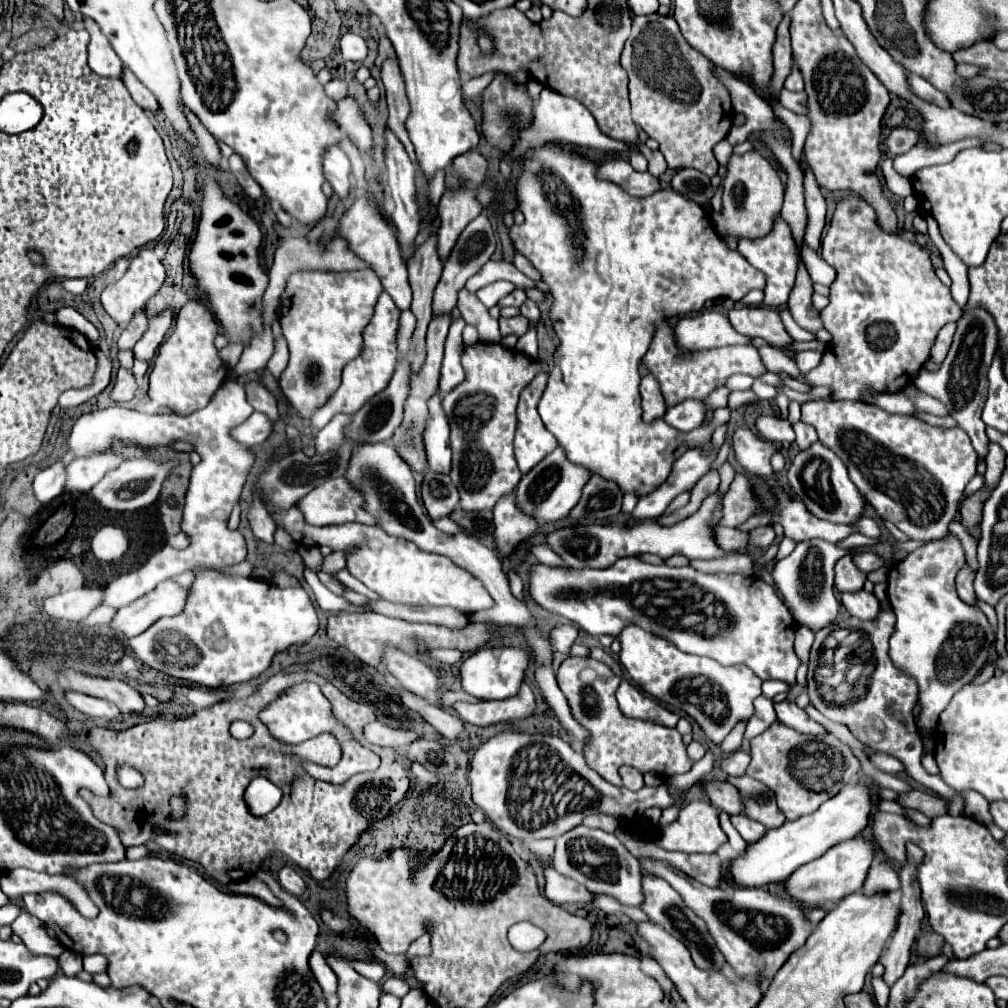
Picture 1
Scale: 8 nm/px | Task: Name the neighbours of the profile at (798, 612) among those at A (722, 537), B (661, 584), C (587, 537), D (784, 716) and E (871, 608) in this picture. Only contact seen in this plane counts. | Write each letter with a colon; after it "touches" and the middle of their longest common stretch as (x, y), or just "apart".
A: apart
B: touches (786, 606)
C: apart
D: apart
E: touches (840, 600)

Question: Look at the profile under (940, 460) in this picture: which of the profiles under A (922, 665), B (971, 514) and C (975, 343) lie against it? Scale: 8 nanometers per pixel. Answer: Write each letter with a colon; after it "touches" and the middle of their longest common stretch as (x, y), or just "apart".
A: touches (940, 538)
B: touches (960, 506)
C: touches (969, 440)

